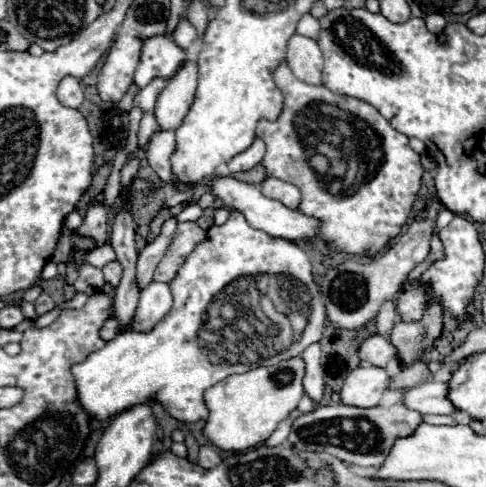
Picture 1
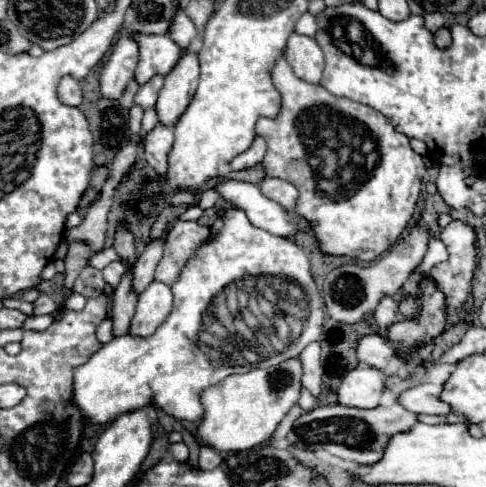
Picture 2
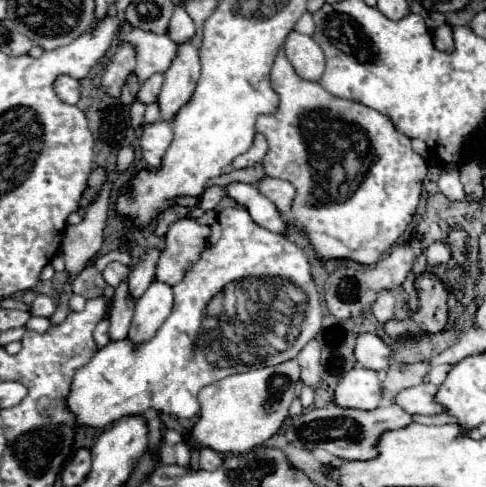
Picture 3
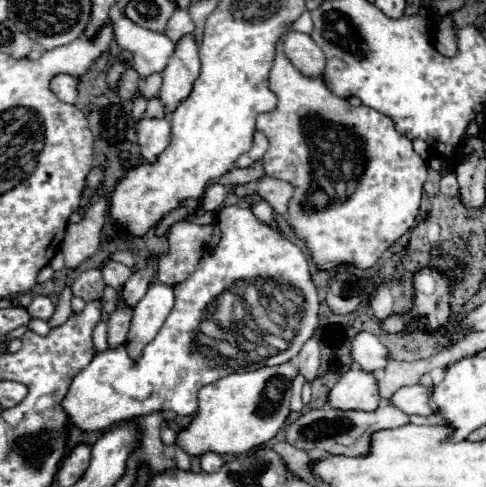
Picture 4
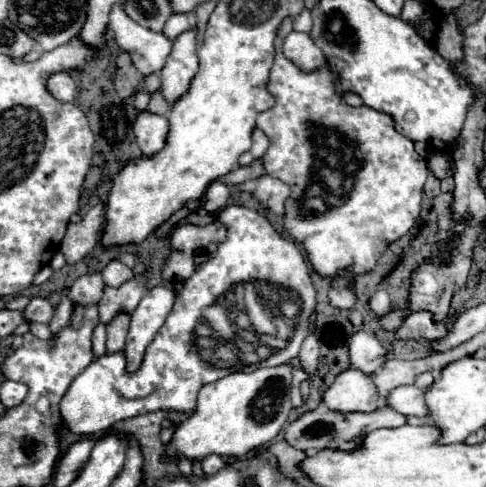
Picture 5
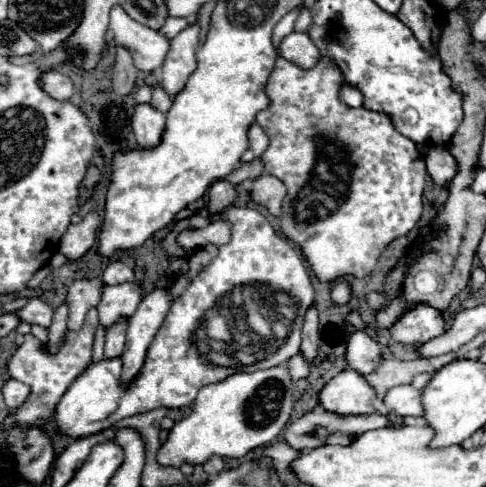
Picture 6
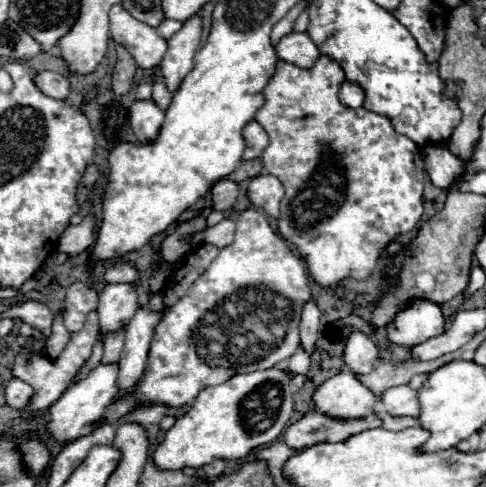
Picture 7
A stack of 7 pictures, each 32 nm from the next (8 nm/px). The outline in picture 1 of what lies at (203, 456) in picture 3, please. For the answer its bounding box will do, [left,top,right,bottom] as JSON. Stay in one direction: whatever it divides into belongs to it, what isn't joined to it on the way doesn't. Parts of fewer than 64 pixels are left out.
[198,444,222,468]

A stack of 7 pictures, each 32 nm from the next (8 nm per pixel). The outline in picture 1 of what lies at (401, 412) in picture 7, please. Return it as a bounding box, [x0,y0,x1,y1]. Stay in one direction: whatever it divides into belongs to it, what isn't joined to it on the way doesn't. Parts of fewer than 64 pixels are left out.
[402,382,454,414]

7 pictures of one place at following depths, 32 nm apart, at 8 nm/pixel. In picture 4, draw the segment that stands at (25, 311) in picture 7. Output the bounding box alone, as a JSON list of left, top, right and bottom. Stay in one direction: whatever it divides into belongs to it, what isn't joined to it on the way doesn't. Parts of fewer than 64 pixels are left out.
[26,296,54,320]

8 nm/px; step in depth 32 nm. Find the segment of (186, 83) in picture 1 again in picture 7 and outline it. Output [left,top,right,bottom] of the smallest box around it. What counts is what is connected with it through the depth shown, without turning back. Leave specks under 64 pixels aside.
[160,16,202,92]

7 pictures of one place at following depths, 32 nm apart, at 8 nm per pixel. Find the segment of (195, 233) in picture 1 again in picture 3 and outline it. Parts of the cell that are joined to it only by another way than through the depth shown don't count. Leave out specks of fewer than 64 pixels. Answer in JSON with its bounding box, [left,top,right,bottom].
[156,218,210,286]

